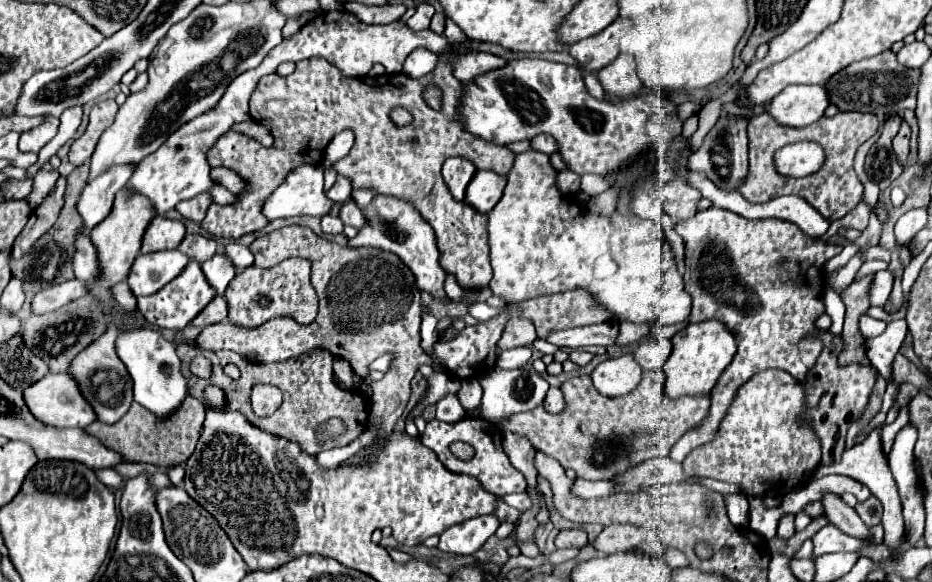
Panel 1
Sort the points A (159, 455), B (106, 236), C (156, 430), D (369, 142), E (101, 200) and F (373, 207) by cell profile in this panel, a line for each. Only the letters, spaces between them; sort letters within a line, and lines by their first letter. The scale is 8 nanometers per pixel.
A C
B
D
E
F

